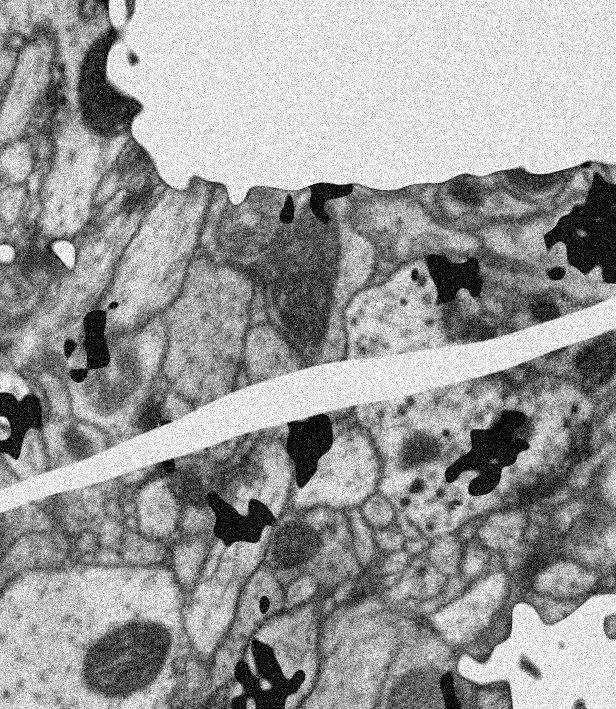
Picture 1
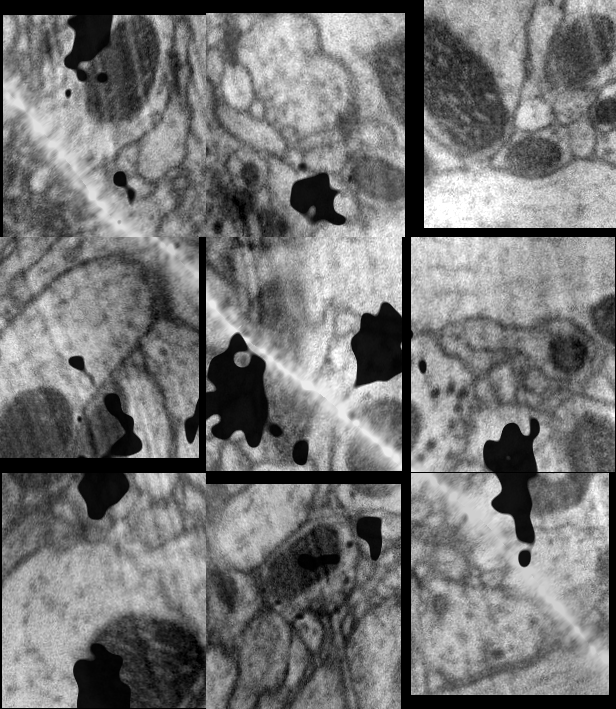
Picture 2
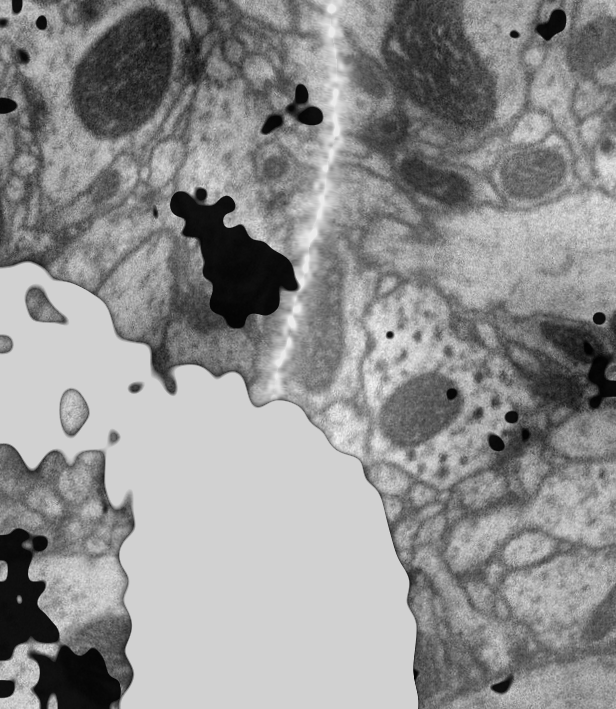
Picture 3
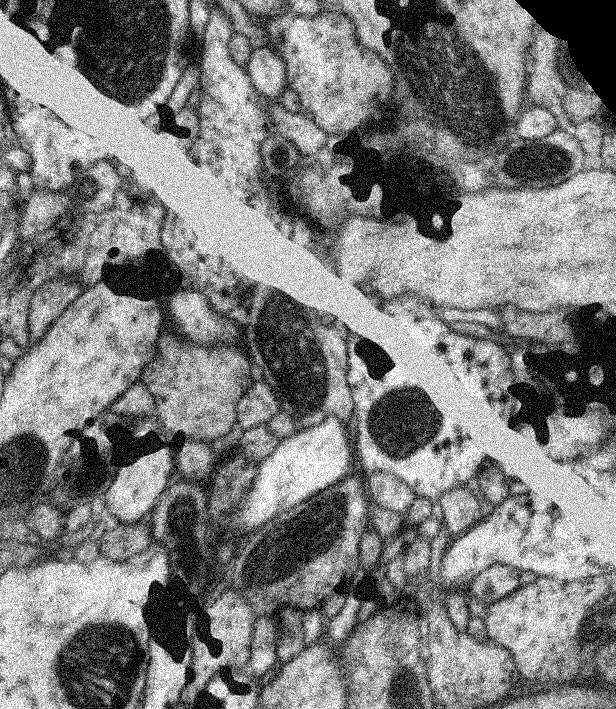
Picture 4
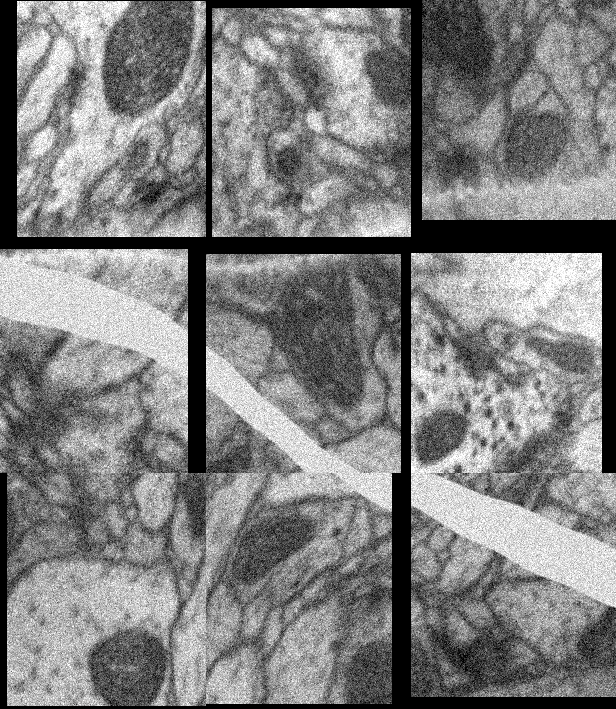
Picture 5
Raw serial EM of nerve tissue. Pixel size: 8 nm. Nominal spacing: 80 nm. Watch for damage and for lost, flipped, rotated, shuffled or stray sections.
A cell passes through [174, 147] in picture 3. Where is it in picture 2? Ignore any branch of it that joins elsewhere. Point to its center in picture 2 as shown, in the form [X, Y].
[165, 147]

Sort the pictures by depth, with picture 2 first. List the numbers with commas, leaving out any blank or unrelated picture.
2, 4, 3, 5, 1

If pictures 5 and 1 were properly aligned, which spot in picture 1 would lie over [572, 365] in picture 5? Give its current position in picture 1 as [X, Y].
[588, 378]

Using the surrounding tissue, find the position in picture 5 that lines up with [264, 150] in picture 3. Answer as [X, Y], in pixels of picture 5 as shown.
[267, 139]

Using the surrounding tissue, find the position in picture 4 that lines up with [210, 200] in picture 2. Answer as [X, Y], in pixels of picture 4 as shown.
[231, 177]

